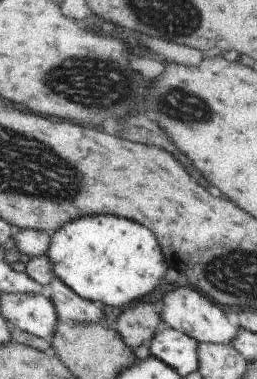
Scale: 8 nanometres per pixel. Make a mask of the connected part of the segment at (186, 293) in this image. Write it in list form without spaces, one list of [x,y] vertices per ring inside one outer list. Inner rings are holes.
[[[176,287],[174,291],[165,293],[158,307],[161,310],[164,326],[184,331],[200,344],[213,342],[221,345],[234,345],[234,337],[238,334],[239,328],[235,318],[225,314],[221,306],[217,306],[197,288]]]

